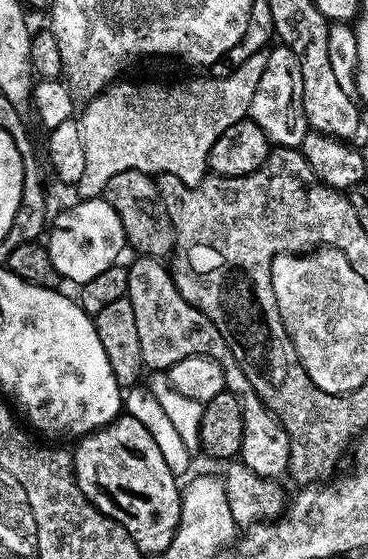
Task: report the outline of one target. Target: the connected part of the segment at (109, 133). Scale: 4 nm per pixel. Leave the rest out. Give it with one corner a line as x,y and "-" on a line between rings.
264,52
250,56
250,60
229,69
224,78
205,76
188,78
185,82
144,82
141,86
136,82
117,80
101,90
95,98
87,99
83,103
84,111
78,114
82,148
86,148
86,168
82,172
82,180
76,182
75,193
80,193
81,199
99,198
110,176
131,170
153,176
178,176
182,184
199,187
209,173
208,157
210,148
214,148
214,140
218,140
218,136
222,136
230,124
241,121
247,115
250,100
254,100
254,88
258,88
258,80
262,80
262,72
266,72
267,59

